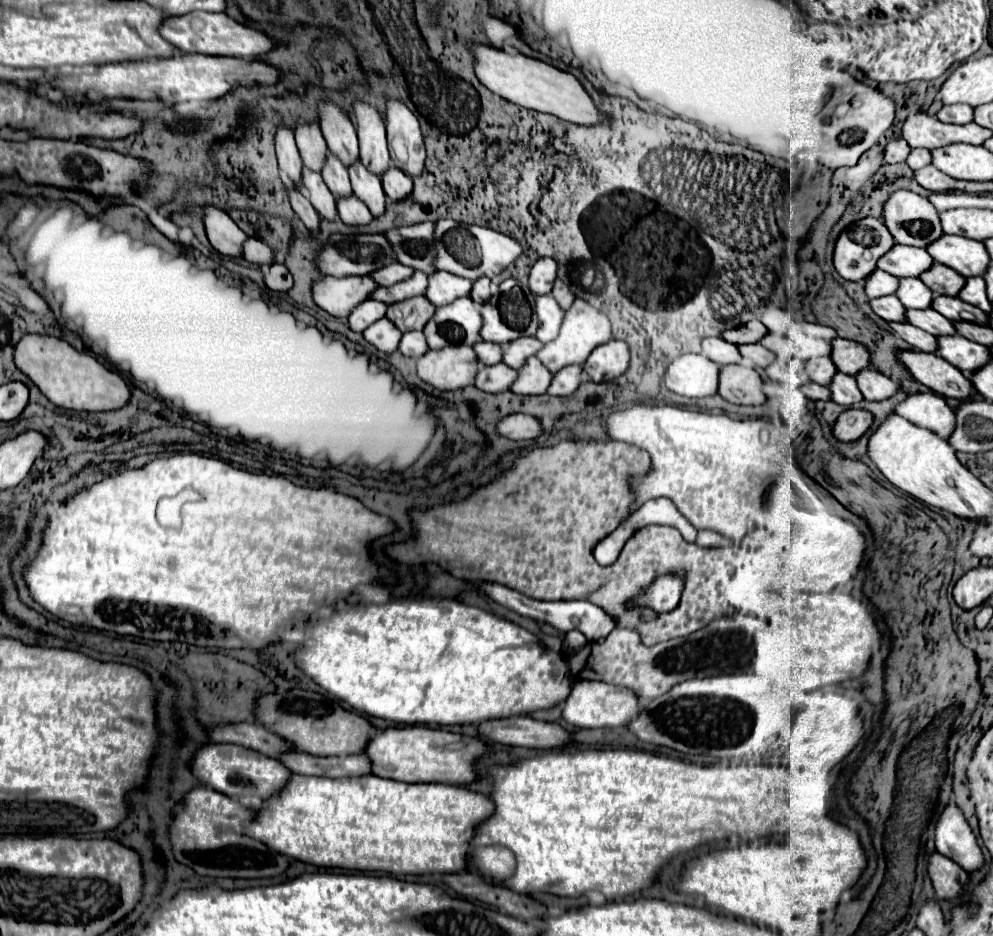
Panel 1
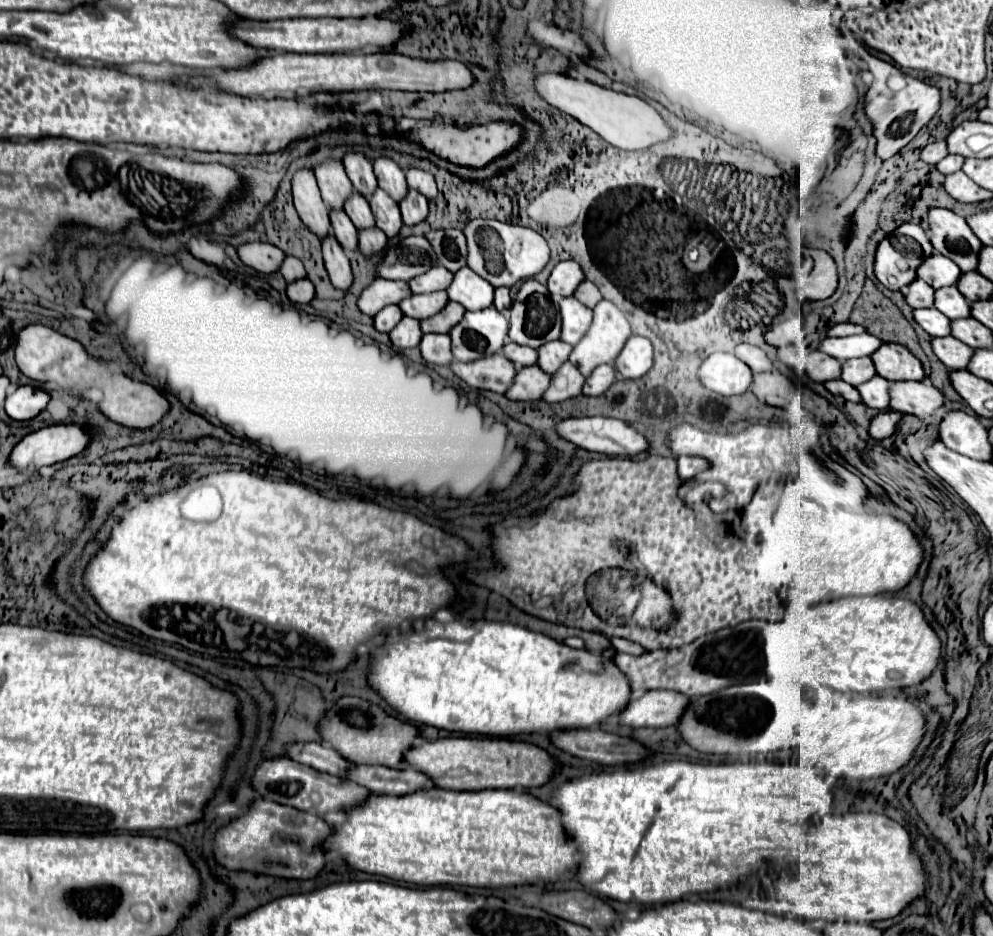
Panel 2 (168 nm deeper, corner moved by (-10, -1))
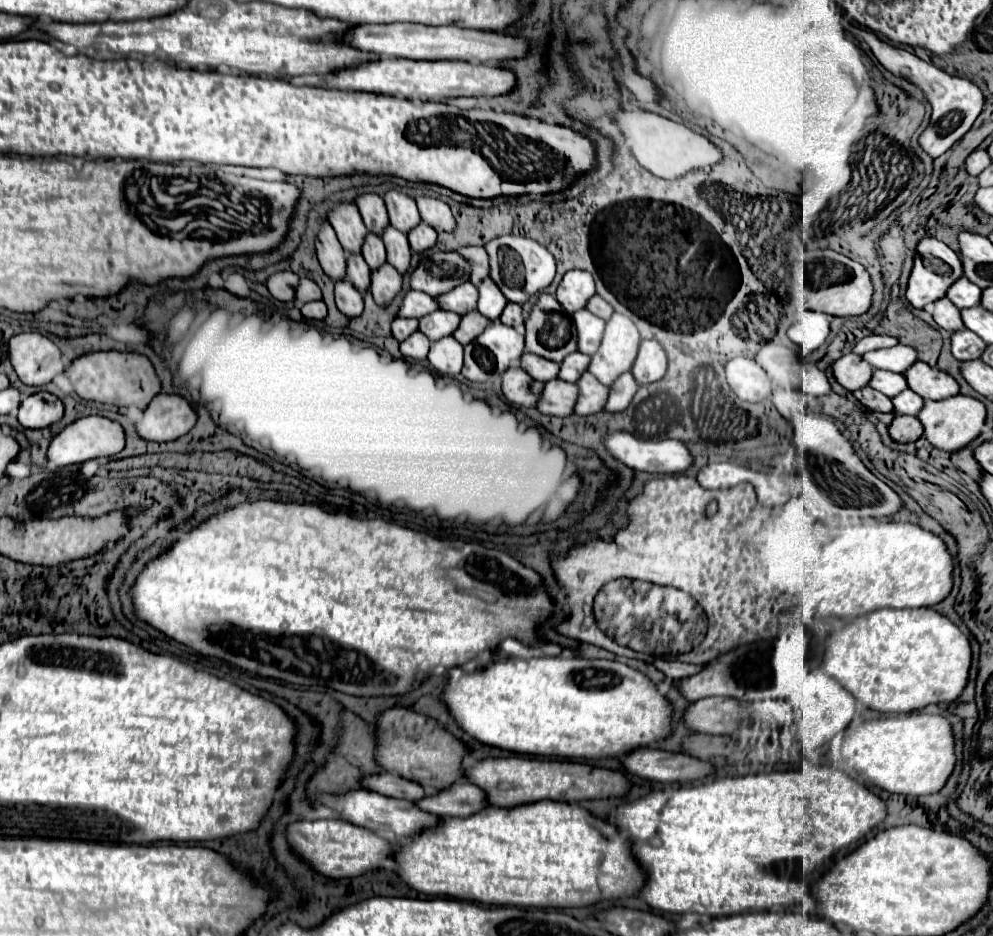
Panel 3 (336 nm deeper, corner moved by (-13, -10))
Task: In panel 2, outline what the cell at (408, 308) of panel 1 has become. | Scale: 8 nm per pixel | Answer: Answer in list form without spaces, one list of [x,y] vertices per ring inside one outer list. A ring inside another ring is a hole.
[[[448,301],[440,313],[422,319],[420,329],[422,333],[448,333],[462,319],[462,313],[464,313],[462,305]]]

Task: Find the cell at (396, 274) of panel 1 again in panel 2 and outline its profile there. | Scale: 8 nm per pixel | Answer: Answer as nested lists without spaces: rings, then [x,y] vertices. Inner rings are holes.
[[[434,265],[432,269],[428,269],[426,273],[414,277],[408,281],[410,291],[412,293],[428,293],[428,291],[440,291],[440,289],[448,289],[450,281],[452,281],[454,273],[450,273],[448,269]]]

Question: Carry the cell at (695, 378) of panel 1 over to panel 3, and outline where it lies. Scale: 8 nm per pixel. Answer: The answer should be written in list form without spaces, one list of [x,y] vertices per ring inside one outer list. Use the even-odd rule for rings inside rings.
[[[733,358],[725,366],[725,374],[727,374],[729,386],[735,390],[735,394],[741,400],[759,402],[771,396],[773,384],[769,378],[765,380],[763,376],[765,372],[753,358]]]

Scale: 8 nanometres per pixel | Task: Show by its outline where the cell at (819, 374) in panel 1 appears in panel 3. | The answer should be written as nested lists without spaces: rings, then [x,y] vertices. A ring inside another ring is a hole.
[[[875,370],[873,382],[869,382],[869,386],[887,396],[897,396],[909,388],[905,374],[897,374],[897,372],[889,372],[889,370]]]

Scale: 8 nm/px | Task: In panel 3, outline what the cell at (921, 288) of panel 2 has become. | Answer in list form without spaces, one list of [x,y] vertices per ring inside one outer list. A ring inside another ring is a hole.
[[[943,298],[941,302],[933,304],[933,318],[941,328],[945,328],[949,332],[965,330],[965,324],[961,320],[961,312],[957,310],[957,306],[953,306],[953,302],[949,298]]]

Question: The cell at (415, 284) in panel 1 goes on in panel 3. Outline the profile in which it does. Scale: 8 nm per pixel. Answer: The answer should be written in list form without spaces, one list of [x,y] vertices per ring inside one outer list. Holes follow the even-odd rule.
[[[437,310],[425,318],[419,320],[419,330],[429,338],[429,340],[439,340],[439,338],[445,338],[445,336],[451,336],[457,326],[461,322],[461,316],[459,314],[453,314],[453,312],[445,312],[445,310]]]

